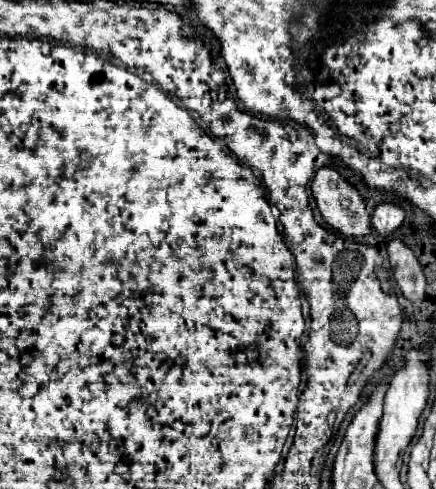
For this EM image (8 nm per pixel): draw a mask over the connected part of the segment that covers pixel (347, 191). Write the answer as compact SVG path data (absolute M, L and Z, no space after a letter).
M329 166L320 168L311 181L310 190L312 190L312 196L316 200L316 206L318 206L320 214L322 214L322 218L336 232L340 232L346 238L360 238L360 236L368 236L372 232L371 220L368 212L366 212L364 200L360 198L360 194L334 168Z

